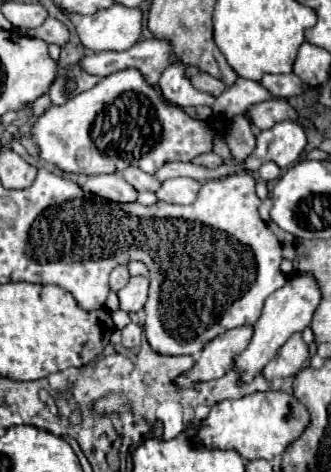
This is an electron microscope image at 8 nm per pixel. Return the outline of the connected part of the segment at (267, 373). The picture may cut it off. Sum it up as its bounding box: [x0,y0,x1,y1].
[262,332,308,380]

